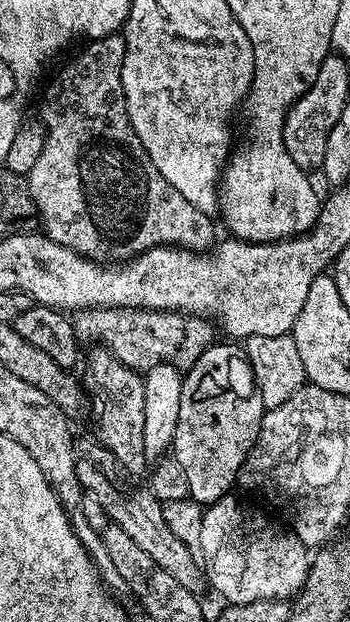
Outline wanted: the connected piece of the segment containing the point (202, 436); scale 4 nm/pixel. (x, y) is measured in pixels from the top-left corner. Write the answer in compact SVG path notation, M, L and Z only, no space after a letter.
M218 341L213 347L207 347L185 372L180 393L180 421L176 421L172 448L172 456L184 469L189 498L209 505L231 494L238 482L238 470L260 433L263 414L262 398L245 350L230 341Z

